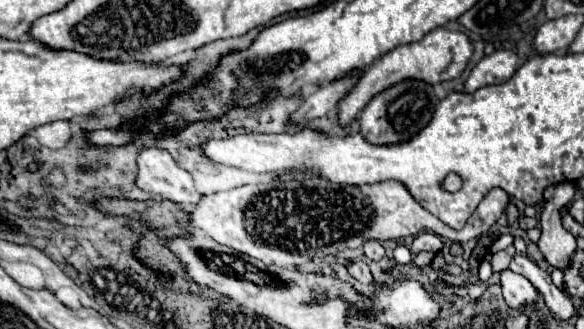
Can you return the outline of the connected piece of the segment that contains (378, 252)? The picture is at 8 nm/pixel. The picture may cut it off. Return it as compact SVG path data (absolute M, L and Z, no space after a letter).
M368 240L364 244L364 254L366 258L384 258L384 248L378 240Z

